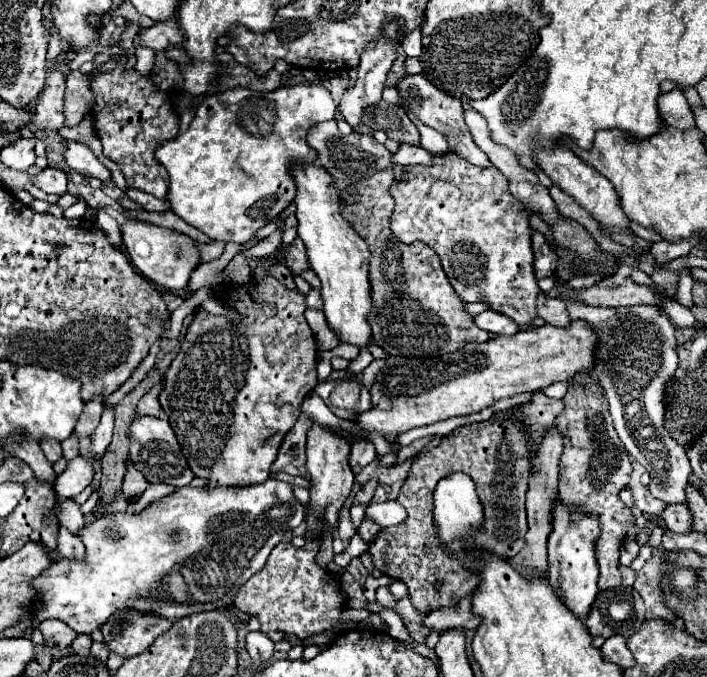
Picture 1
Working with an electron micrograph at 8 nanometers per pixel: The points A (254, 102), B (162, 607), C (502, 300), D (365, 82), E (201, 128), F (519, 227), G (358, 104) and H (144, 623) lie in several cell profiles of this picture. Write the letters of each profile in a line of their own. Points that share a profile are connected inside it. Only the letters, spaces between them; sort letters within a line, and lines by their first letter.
A E
B
C F
D G
H

